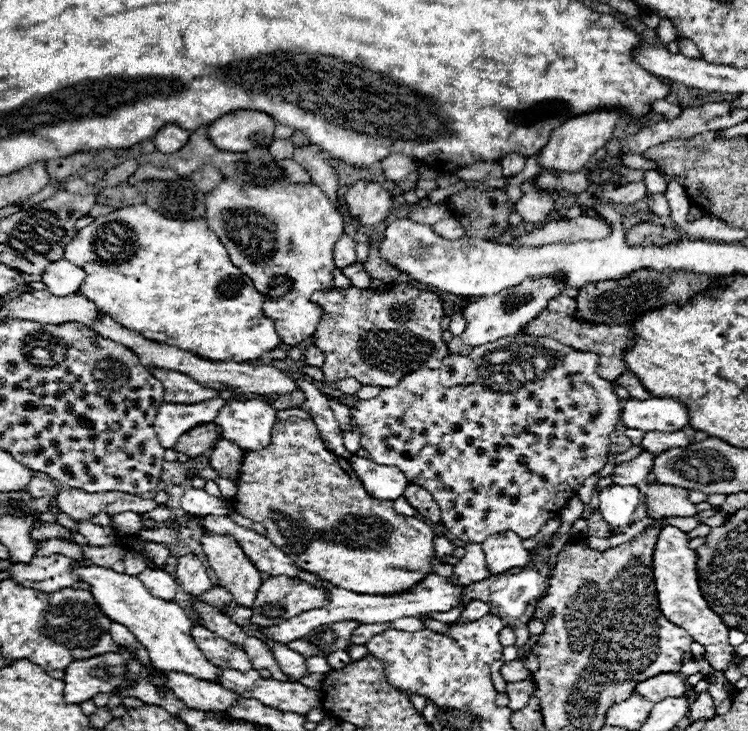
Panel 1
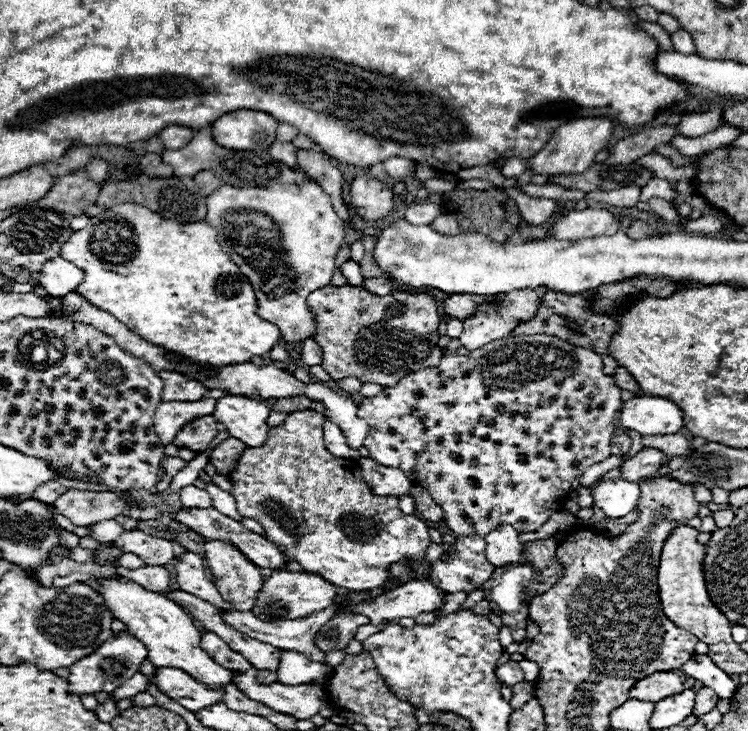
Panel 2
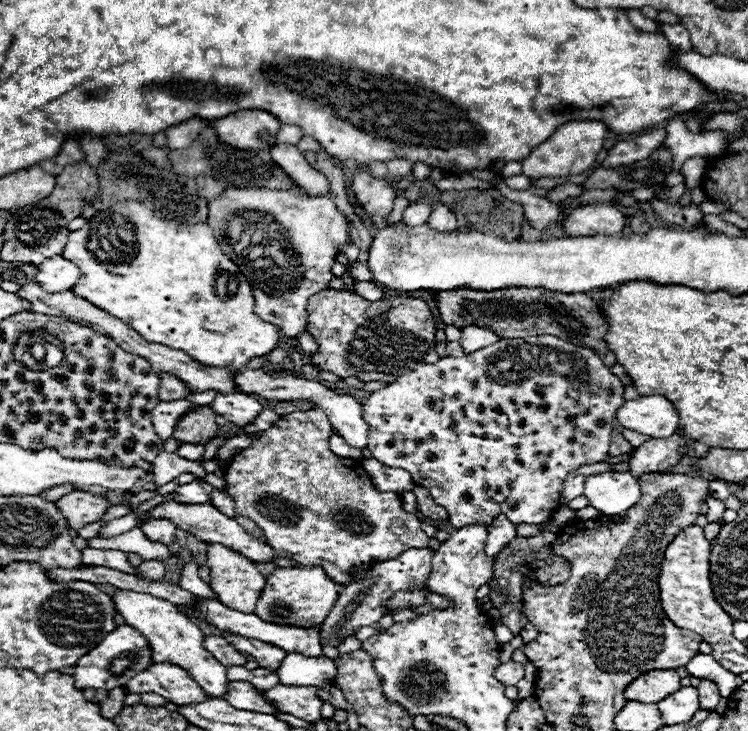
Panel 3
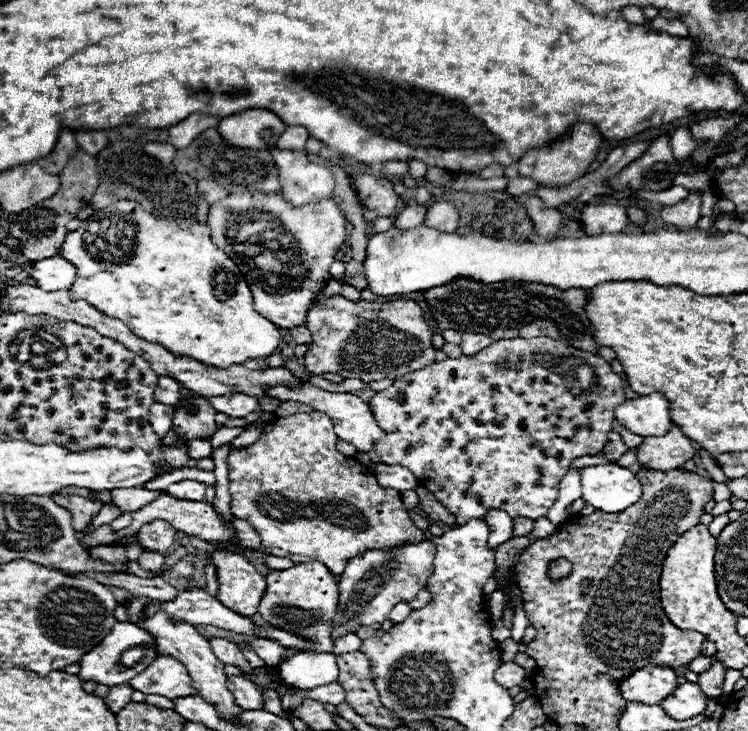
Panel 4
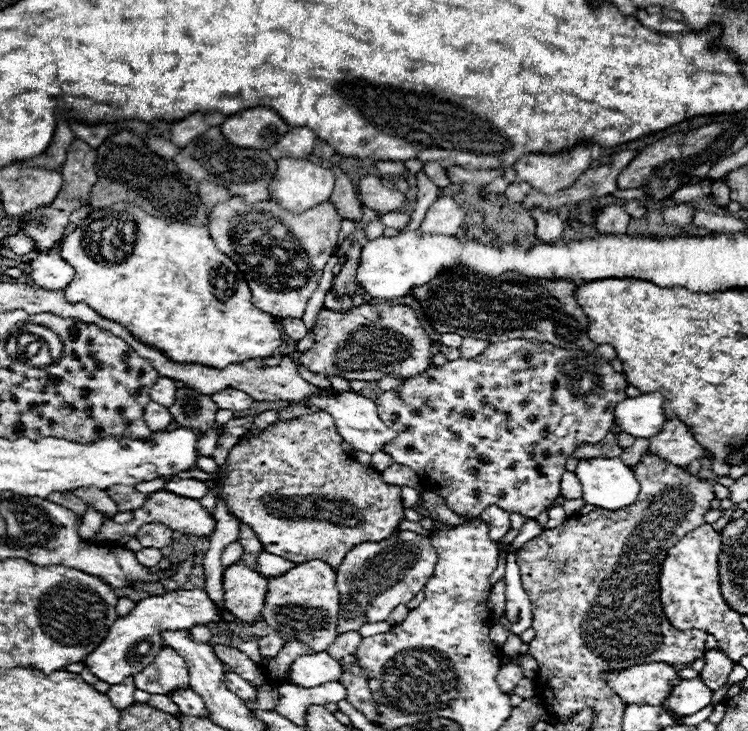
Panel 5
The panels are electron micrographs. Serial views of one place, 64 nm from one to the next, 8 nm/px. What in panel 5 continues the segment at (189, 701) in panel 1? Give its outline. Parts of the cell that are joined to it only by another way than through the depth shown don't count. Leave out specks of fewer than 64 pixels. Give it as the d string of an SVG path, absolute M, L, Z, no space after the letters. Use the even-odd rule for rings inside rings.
M164 648L150 666L134 674L134 686L148 694L164 694L164 696L170 696L176 690L190 688L184 658L174 654L174 650Z

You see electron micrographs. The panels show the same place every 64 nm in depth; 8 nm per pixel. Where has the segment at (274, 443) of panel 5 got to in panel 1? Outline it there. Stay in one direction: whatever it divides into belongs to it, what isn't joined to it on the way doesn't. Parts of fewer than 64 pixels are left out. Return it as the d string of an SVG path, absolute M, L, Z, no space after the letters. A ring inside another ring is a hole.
M290 416L286 420L276 422L270 446L266 446L260 452L244 454L240 482L236 484L236 510L254 522L260 522L266 528L266 538L278 550L288 554L288 558L292 558L292 562L296 562L302 570L320 576L332 586L356 594L388 596L412 590L420 580L434 572L434 530L418 518L396 514L392 500L372 498L364 490L350 462L326 450L320 438L320 430L316 428L312 418L302 420Z

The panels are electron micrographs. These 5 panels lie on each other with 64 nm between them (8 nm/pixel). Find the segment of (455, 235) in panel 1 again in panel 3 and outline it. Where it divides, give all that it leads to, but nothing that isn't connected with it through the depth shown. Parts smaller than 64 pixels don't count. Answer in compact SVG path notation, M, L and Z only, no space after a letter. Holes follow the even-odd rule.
M436 204L434 212L428 220L428 226L438 232L454 232L456 230L456 216L444 204Z

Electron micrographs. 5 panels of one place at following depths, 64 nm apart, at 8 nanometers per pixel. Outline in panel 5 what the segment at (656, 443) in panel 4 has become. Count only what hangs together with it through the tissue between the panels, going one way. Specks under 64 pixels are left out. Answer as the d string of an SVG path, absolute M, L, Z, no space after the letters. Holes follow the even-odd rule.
M668 420L664 424L664 430L656 434L656 438L650 438L646 452L682 468L696 458L708 456L708 452L694 440L686 424L680 420Z

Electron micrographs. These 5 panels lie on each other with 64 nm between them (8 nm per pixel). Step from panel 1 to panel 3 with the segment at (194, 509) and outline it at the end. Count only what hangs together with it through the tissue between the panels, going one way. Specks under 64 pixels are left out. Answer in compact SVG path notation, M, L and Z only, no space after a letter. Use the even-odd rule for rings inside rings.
M190 482L176 488L176 500L182 504L208 504L210 496L198 482Z

